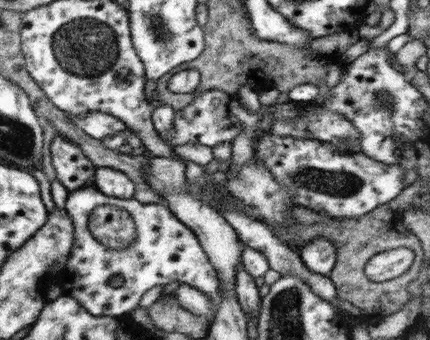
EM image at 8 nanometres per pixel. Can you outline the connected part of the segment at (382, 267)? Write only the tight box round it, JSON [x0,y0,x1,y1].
[364,246,414,282]

